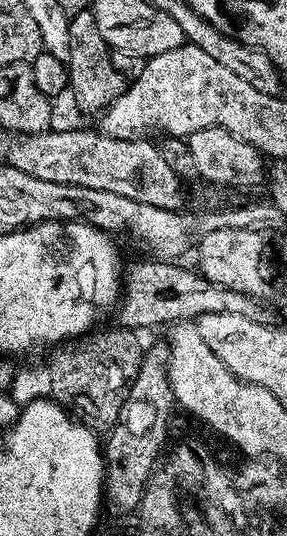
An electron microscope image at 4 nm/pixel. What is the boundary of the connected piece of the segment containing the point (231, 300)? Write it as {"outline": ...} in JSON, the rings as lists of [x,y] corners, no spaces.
{"outline":[[[171,260],[139,262],[125,274],[125,289],[121,294],[118,325],[123,328],[163,326],[182,320],[195,320],[201,314],[236,314],[254,322],[264,321],[262,301],[236,290],[226,290],[200,276],[194,269],[186,270]]]}

